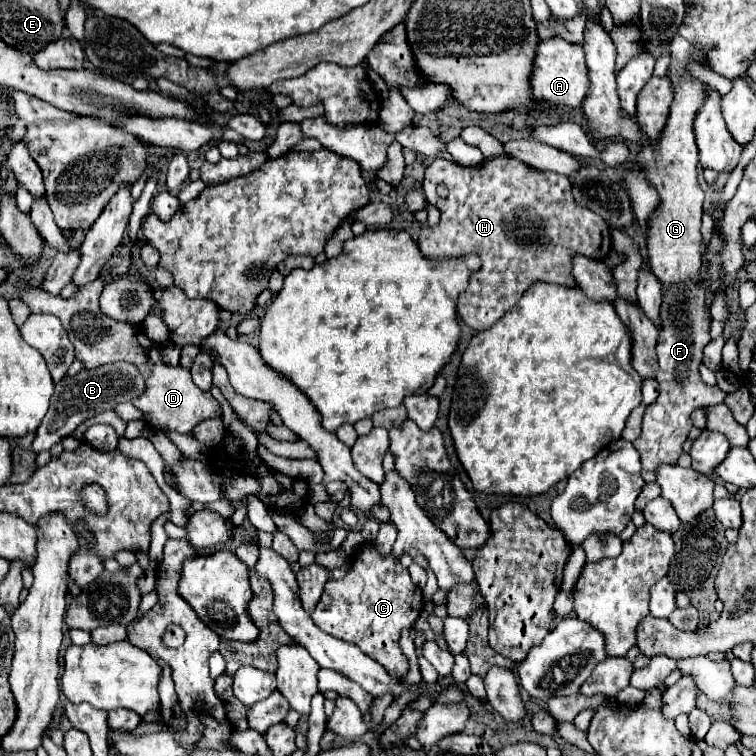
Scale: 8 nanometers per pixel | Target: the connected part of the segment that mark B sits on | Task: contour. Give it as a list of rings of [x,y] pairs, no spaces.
[[[110,362],[104,366],[98,366],[94,370],[80,370],[74,376],[64,376],[52,394],[48,414],[44,416],[42,424],[36,430],[36,438],[30,446],[34,454],[40,454],[42,450],[50,450],[54,444],[62,442],[64,438],[72,436],[80,424],[84,424],[88,418],[102,414],[106,410],[114,410],[120,402],[132,402],[146,390],[146,382],[140,374],[140,370],[130,362]]]

